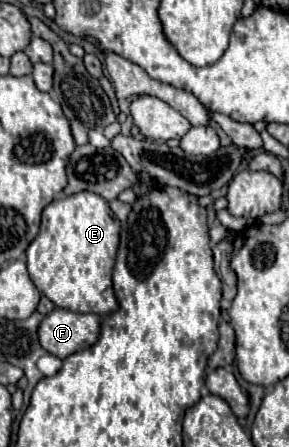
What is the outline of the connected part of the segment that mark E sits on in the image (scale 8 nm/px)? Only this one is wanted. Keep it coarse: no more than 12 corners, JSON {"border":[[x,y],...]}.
{"border":[[78,192],[42,212],[30,278],[58,308],[116,312],[120,222]]}

